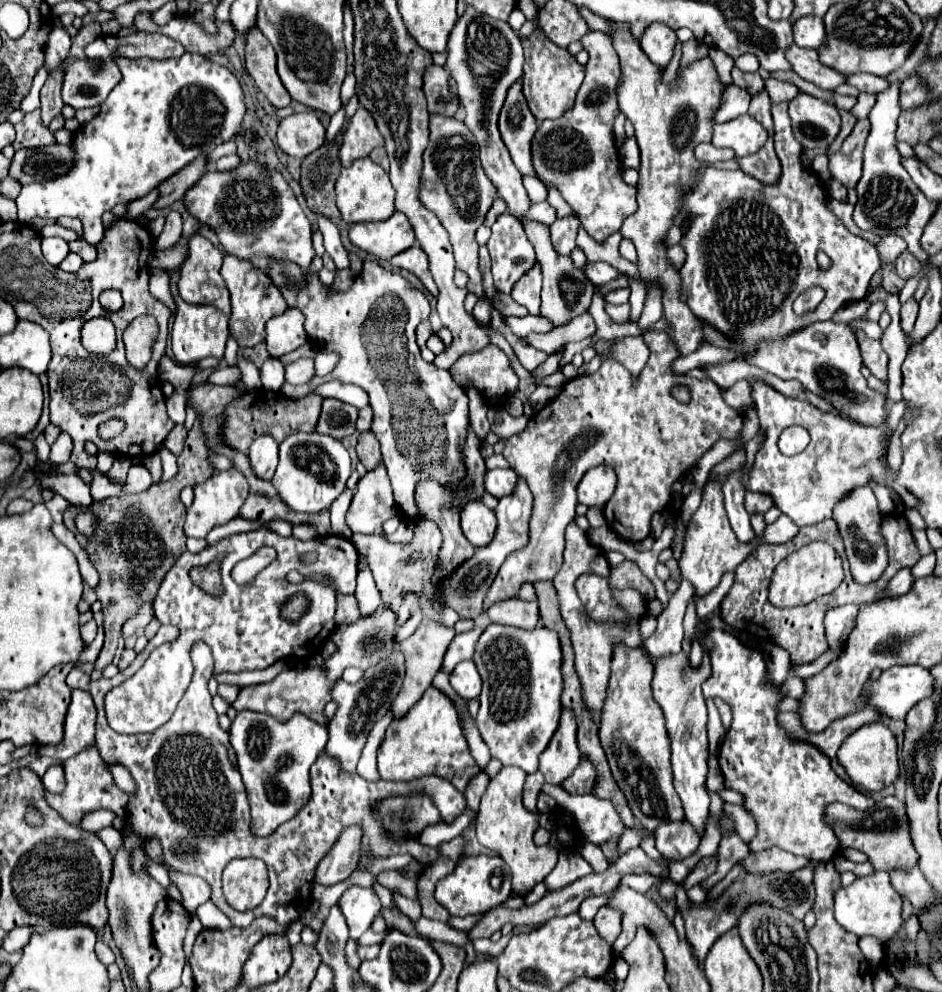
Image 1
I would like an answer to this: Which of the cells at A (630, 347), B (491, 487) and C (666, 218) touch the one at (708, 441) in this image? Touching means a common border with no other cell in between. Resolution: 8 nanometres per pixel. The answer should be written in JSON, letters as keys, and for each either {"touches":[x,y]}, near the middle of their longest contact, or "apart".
{"A":{"touches":[623,365]},"B":{"touches":[514,471]},"C":{"touches":[672,343]}}

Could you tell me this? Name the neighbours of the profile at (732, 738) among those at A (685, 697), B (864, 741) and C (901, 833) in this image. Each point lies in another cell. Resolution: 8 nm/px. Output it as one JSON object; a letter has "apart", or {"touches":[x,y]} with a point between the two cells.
{"A":{"touches":[707,676]},"B":{"touches":[859,788]},"C":{"touches":[830,826]}}

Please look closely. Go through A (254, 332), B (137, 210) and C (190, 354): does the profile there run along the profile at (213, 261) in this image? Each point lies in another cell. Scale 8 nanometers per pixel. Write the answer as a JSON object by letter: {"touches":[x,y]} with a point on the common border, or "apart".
{"A":{"touches":[225,285]},"B":"apart","C":{"touches":[196,303]}}

